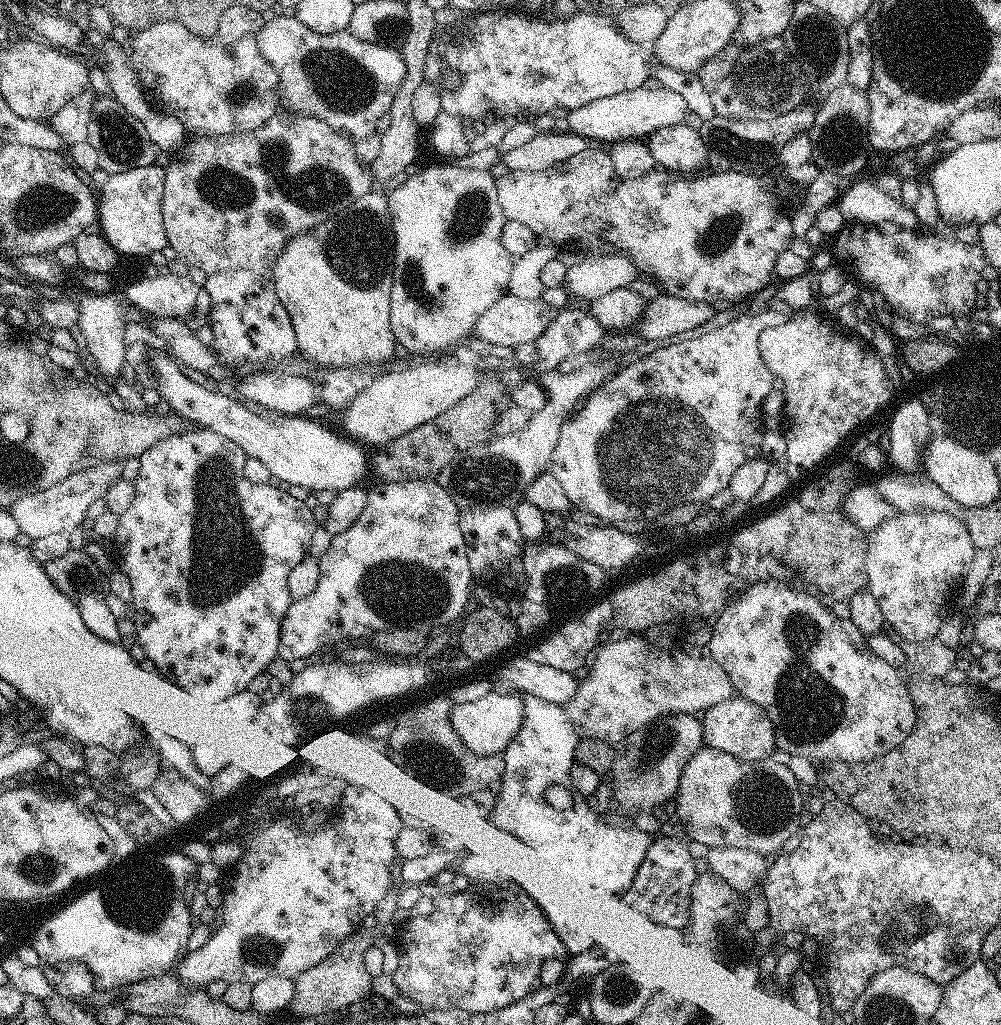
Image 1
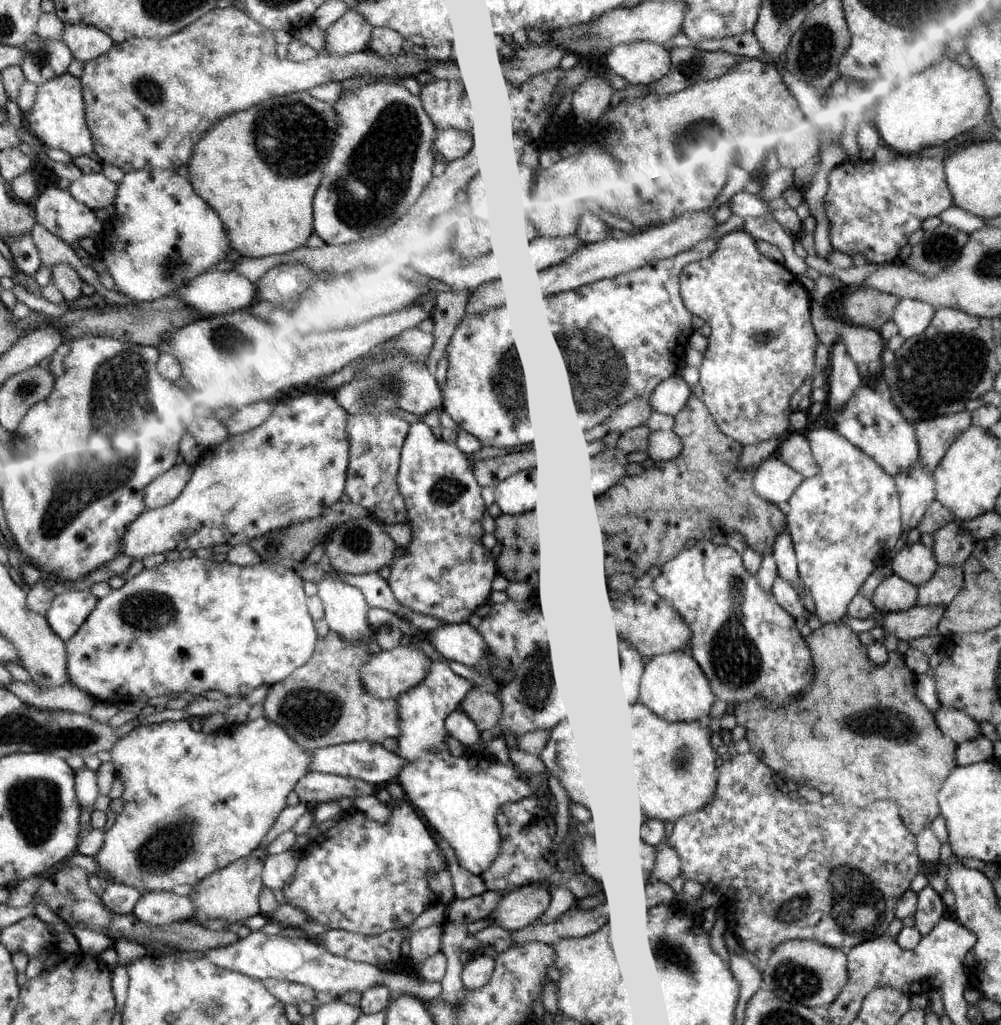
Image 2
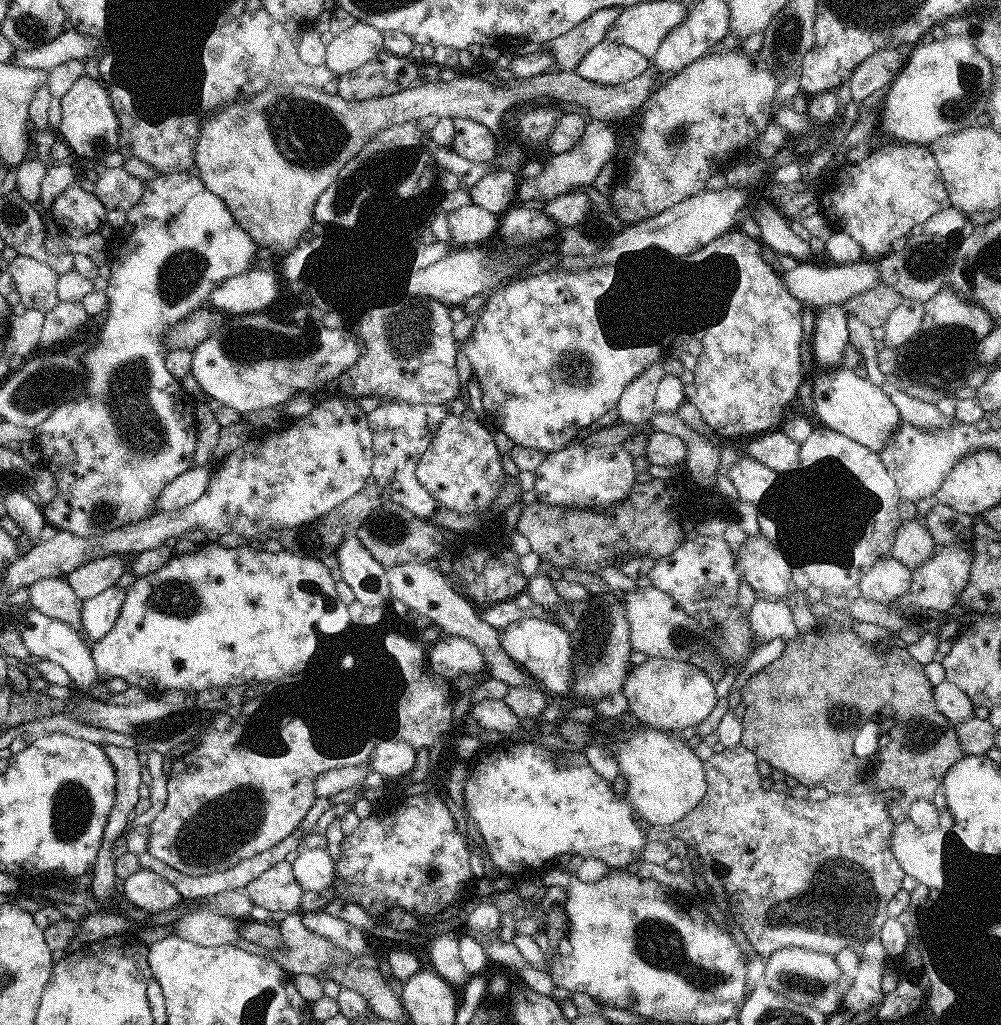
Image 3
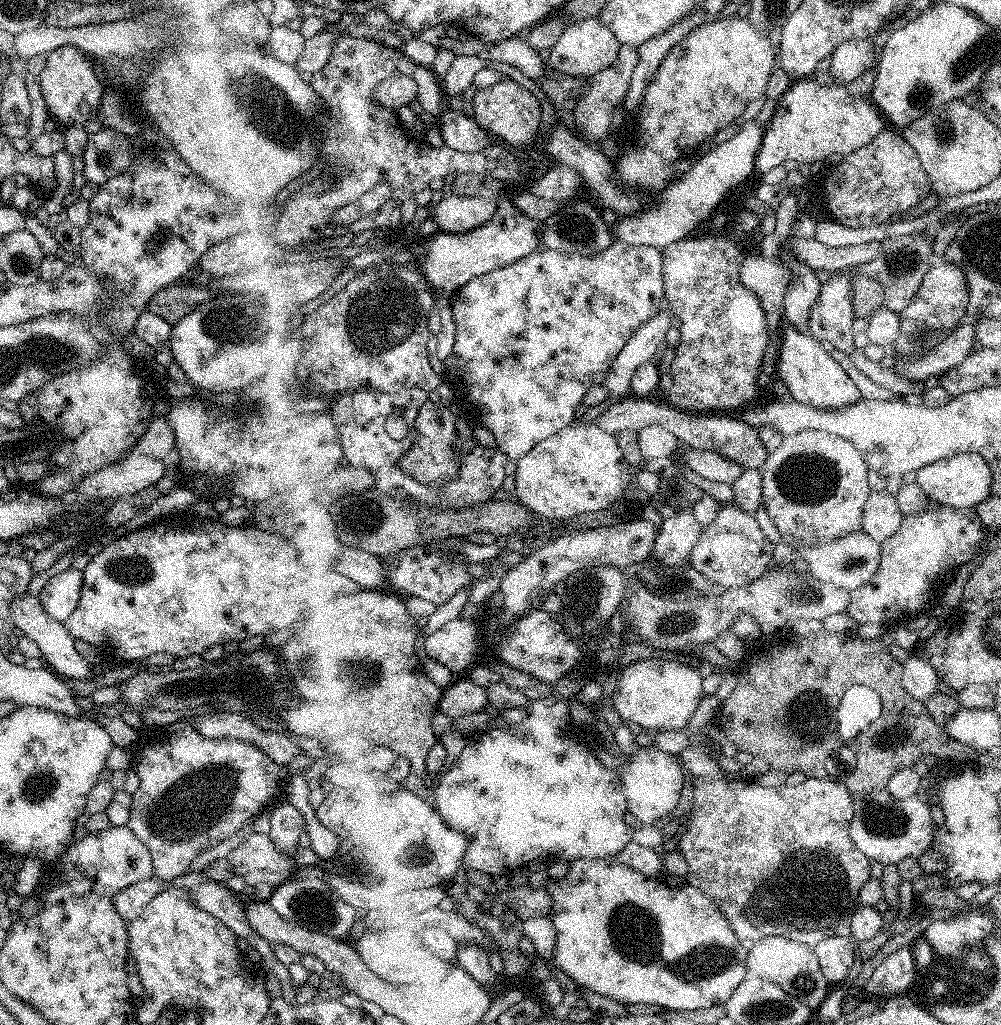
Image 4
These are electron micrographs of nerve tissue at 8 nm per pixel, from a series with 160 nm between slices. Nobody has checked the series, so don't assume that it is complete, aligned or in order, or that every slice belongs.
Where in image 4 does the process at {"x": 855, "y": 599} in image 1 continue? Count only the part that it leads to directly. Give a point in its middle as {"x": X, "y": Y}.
{"x": 745, "y": 494}

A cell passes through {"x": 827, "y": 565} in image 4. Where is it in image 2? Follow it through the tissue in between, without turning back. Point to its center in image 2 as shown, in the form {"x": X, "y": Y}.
{"x": 891, "y": 594}

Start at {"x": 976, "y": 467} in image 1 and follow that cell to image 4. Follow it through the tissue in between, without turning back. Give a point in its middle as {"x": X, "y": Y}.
{"x": 812, "y": 379}

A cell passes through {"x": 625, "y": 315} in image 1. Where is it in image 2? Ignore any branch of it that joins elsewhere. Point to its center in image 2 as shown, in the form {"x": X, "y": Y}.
{"x": 560, "y": 221}

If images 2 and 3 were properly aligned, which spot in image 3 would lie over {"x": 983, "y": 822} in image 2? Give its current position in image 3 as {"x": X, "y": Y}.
{"x": 976, "y": 820}

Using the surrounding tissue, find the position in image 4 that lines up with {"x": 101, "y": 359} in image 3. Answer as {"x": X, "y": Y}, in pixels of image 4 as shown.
{"x": 71, "y": 329}

